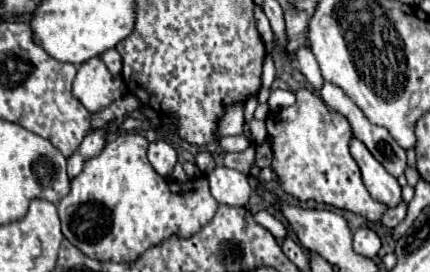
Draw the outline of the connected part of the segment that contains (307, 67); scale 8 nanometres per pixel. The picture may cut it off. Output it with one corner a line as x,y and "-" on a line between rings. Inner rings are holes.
300,46
298,52
296,52
296,60
298,60
298,66
300,66
300,72
308,78
308,82
314,86
314,88
320,88
324,78
320,74
320,68
318,68
318,62
310,50
310,46

